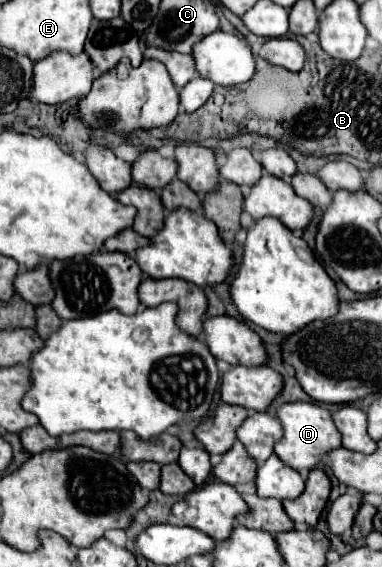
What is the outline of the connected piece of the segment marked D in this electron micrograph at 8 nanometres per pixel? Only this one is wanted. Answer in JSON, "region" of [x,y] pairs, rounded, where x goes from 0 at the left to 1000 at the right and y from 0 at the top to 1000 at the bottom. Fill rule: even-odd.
{"region":[[[770,709],[770,713],[743,713],[738,720],[728,720],[723,734],[738,744],[743,772],[717,787],[717,797],[749,822],[759,822],[775,832],[812,832],[827,818],[853,811],[864,794],[880,794],[895,787],[895,765],[874,751],[874,741],[859,720],[843,720],[817,709],[812,713]]]}

